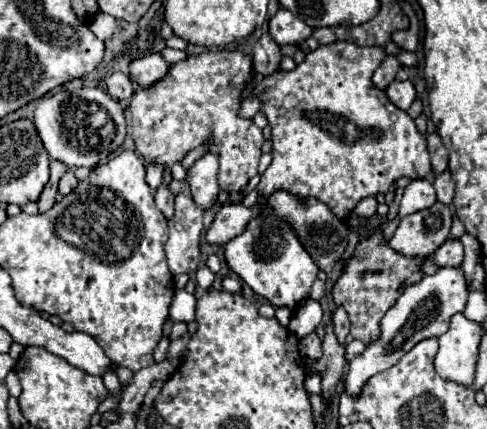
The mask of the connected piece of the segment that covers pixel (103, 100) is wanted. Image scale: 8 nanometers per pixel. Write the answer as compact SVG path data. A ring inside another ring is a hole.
M79 88L71 92L65 90L41 98L39 106L33 112L33 124L49 156L53 160L61 160L69 168L73 166L95 168L125 140L123 106L99 88ZM63 110L65 110L65 118L63 118Z

